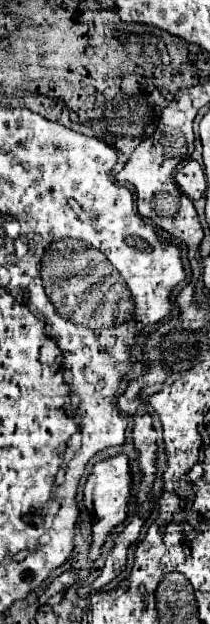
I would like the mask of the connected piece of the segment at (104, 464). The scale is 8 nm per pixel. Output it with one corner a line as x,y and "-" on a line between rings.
119,453
113,457
107,457
103,461
97,461
83,485
83,503
87,501
87,505
91,505
91,509
97,515
97,525
93,531
93,543
89,547
89,559
95,561
101,553
101,545
107,537
107,533
119,525
125,519
125,511
127,511
127,497
129,497
129,487
131,487
131,473
129,473
129,459
127,455

